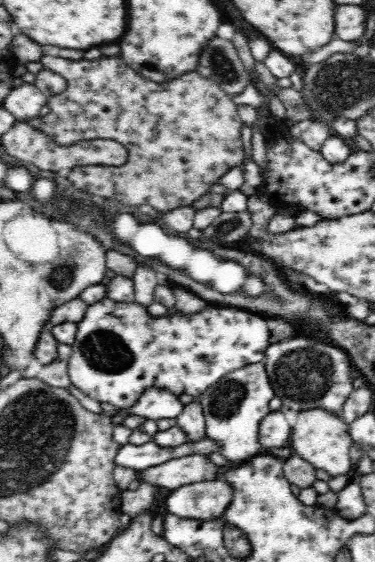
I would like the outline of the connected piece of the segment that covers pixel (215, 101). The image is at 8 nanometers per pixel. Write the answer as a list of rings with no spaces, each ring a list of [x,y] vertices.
[[[39,56],[39,62],[43,64],[43,68],[52,70],[57,74],[63,76],[67,82],[67,87],[63,92],[59,94],[53,94],[48,98],[46,105],[49,107],[49,113],[46,116],[32,117],[31,119],[21,120],[19,122],[27,123],[28,126],[35,128],[38,132],[44,134],[50,142],[57,144],[61,147],[73,146],[73,144],[79,144],[79,142],[89,142],[89,140],[113,140],[119,142],[123,147],[128,150],[128,159],[125,164],[120,167],[116,166],[103,166],[103,165],[87,165],[87,166],[75,166],[70,170],[67,180],[72,182],[74,188],[79,191],[85,191],[89,194],[95,194],[95,196],[103,196],[103,198],[109,198],[116,202],[121,202],[125,206],[141,206],[141,204],[150,204],[159,212],[166,213],[174,208],[181,208],[184,206],[190,206],[203,194],[209,192],[209,188],[213,184],[217,184],[220,178],[230,169],[234,167],[242,166],[244,159],[245,149],[243,148],[243,140],[241,139],[241,128],[243,126],[242,119],[238,114],[238,105],[235,105],[232,100],[232,96],[227,94],[214,80],[201,76],[201,73],[197,71],[185,73],[184,76],[178,76],[173,82],[156,83],[145,78],[141,73],[138,73],[134,68],[131,68],[121,56],[119,57],[105,57],[102,56],[99,60],[69,60],[64,57],[55,56]]]

